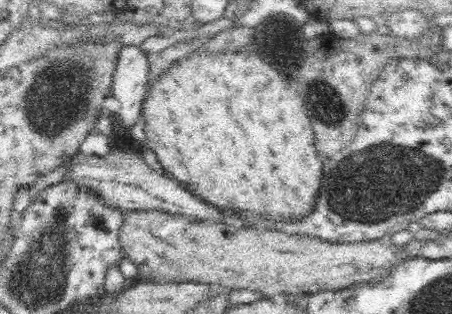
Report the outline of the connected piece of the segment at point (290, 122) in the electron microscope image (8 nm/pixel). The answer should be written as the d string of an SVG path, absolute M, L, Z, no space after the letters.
M195 50L188 57L182 58L158 80L149 84L146 96L144 98L142 114L146 120L146 136L148 136L148 144L150 148L158 154L158 160L162 162L162 166L166 168L166 172L172 172L174 178L178 178L180 182L184 182L188 186L190 192L194 192L194 196L202 198L204 202L208 202L210 206L220 208L222 214L232 214L232 218L240 220L244 226L274 226L278 222L292 222L292 220L302 220L306 214L310 214L314 210L316 198L318 198L318 190L320 190L320 182L322 182L322 162L318 158L316 148L312 146L312 124L308 120L306 108L302 98L288 88L288 82L284 78L280 78L280 74L268 66L256 52L242 52L242 54L226 54L224 56L198 56Z

